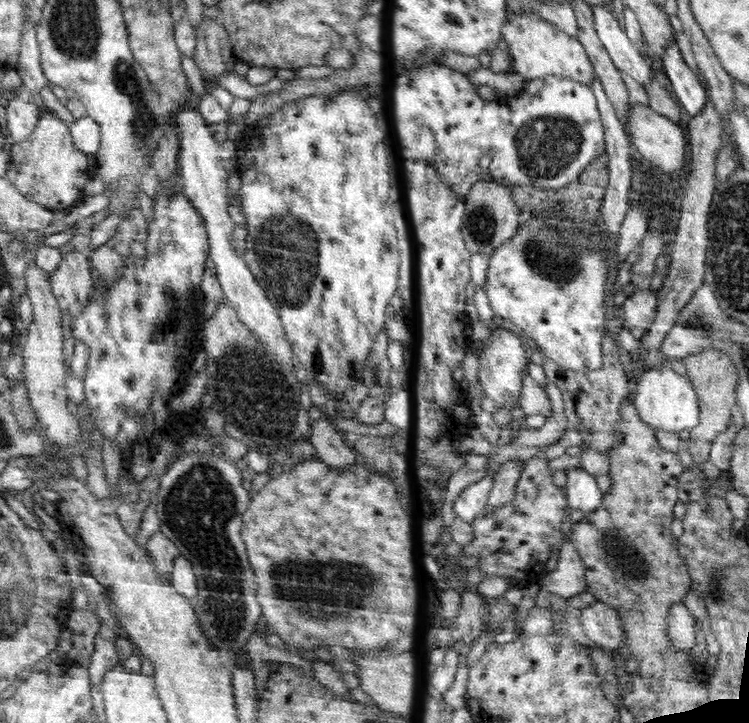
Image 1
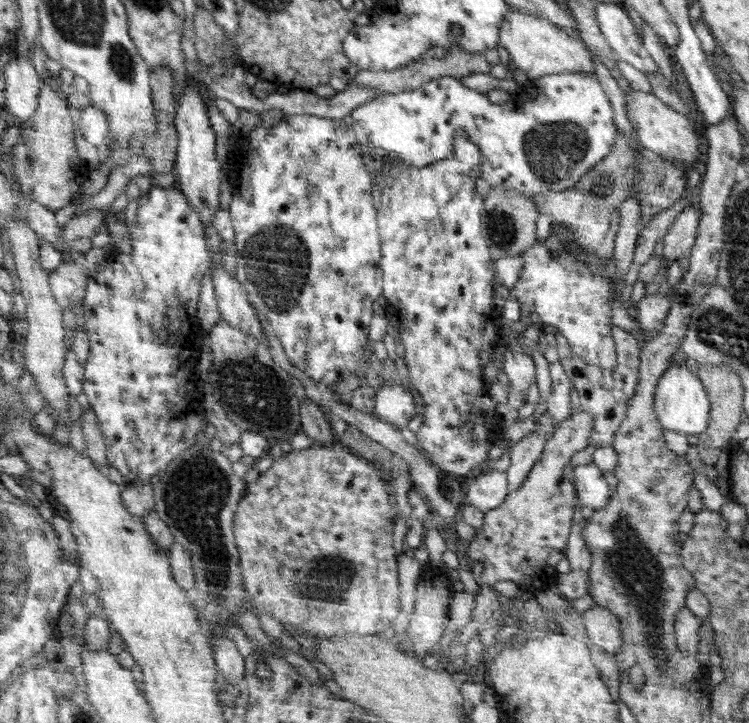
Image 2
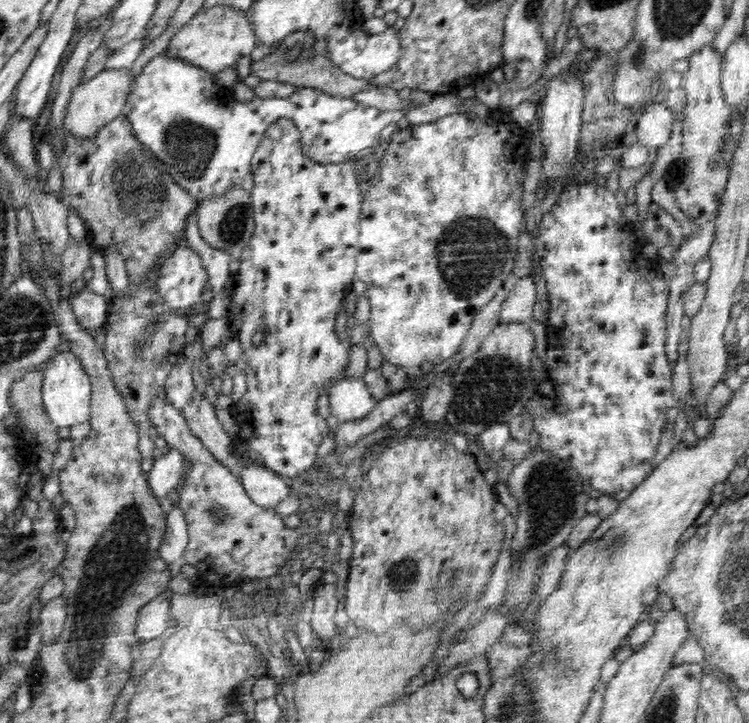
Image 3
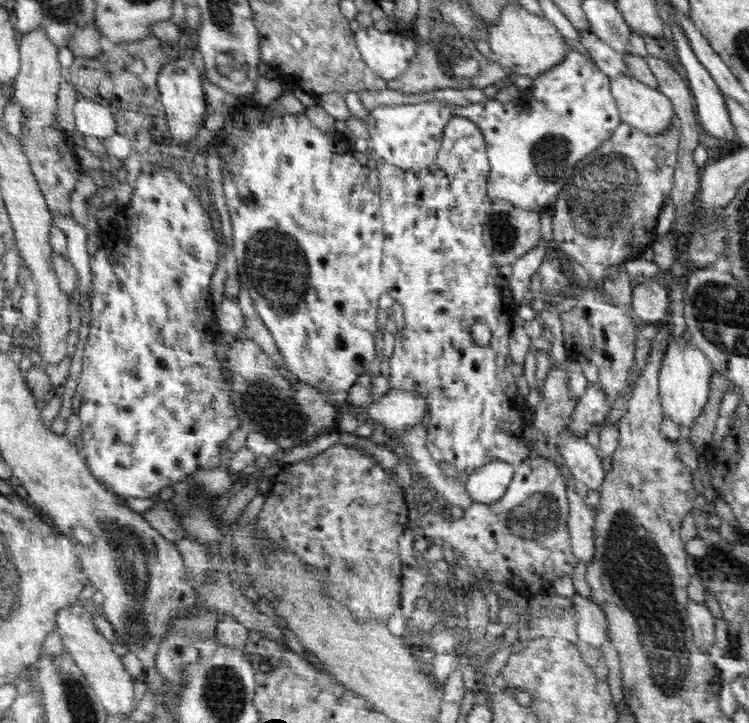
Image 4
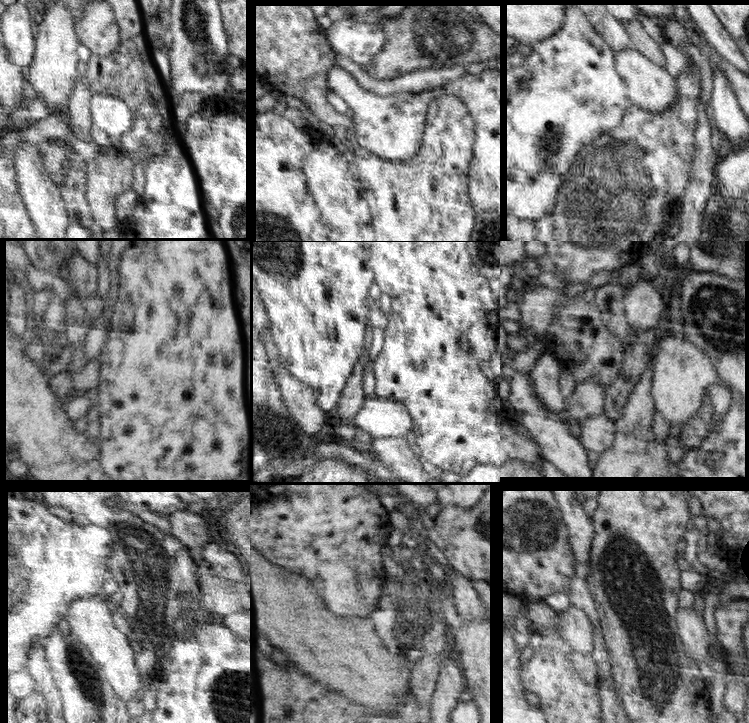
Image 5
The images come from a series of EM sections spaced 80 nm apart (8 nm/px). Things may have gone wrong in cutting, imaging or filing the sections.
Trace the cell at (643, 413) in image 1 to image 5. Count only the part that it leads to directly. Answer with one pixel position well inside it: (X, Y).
(682, 375)

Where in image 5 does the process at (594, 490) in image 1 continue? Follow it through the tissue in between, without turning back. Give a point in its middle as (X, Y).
(561, 449)

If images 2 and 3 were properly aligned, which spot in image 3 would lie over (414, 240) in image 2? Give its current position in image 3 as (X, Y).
(321, 230)

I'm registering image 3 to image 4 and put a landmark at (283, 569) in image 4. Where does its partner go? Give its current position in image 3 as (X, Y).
(458, 577)

